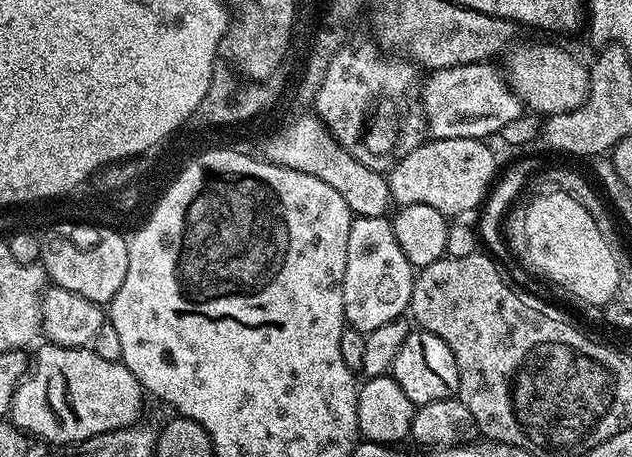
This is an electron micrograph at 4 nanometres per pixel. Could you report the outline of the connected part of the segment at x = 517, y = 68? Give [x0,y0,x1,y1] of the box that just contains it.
[504,44,590,116]

